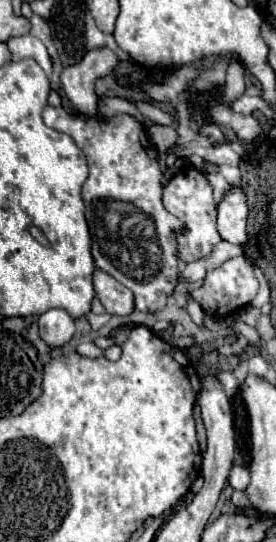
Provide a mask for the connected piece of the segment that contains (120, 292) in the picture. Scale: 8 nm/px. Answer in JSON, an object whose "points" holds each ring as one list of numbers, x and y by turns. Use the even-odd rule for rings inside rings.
{"points":[[96,270,94,272,94,290,108,314,130,316,134,312,134,294,126,286,118,284,110,274]]}

